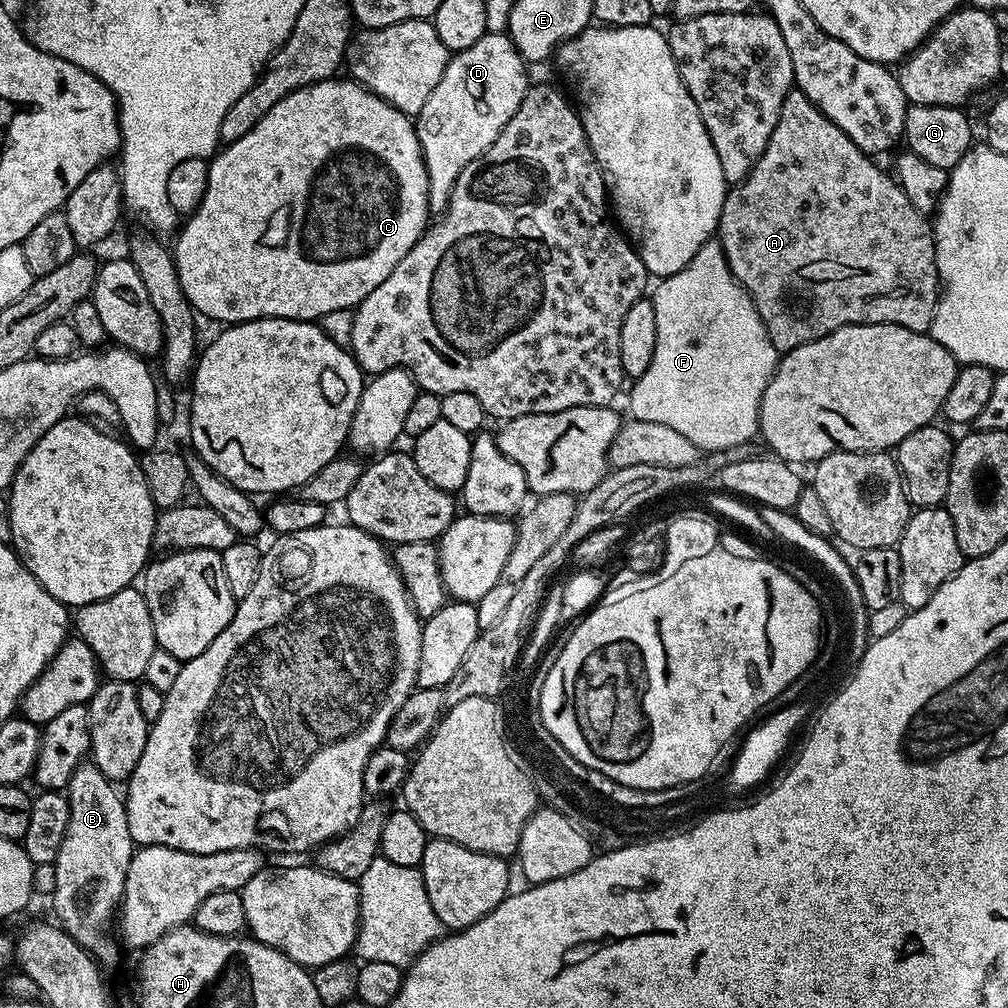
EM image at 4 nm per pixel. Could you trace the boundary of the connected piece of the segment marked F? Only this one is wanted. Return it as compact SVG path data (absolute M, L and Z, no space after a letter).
M713 238L705 242L698 250L698 254L694 254L694 258L690 258L690 262L686 262L686 266L682 266L682 270L678 270L678 274L665 276L657 284L660 285L657 286L656 293L654 293L654 288L650 299L654 306L654 322L658 322L658 342L654 342L654 358L650 358L650 366L647 368L646 374L635 377L633 384L636 385L633 386L632 393L628 396L628 408L632 411L631 419L642 422L659 422L662 426L670 426L670 430L690 438L690 442L694 442L704 454L721 452L730 446L740 446L755 441L760 431L762 394L766 394L766 386L776 373L776 365L780 362L781 353L777 352L774 342L770 342L770 334L766 334L766 326L762 322L750 294L734 278L719 239Z

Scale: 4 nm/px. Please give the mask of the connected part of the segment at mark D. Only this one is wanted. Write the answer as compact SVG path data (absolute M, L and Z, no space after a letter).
M495 30L485 32L482 38L478 38L478 42L474 42L474 46L455 53L449 59L438 86L430 90L430 98L426 98L426 106L422 106L422 110L414 118L418 142L422 146L426 166L429 213L440 214L447 209L448 200L454 190L454 182L458 182L458 174L462 174L462 170L470 166L474 158L490 150L490 146L496 141L506 122L514 118L522 98L530 87L528 72L524 68L527 68L526 61L520 57L520 52L511 38L503 31L495 32Z

